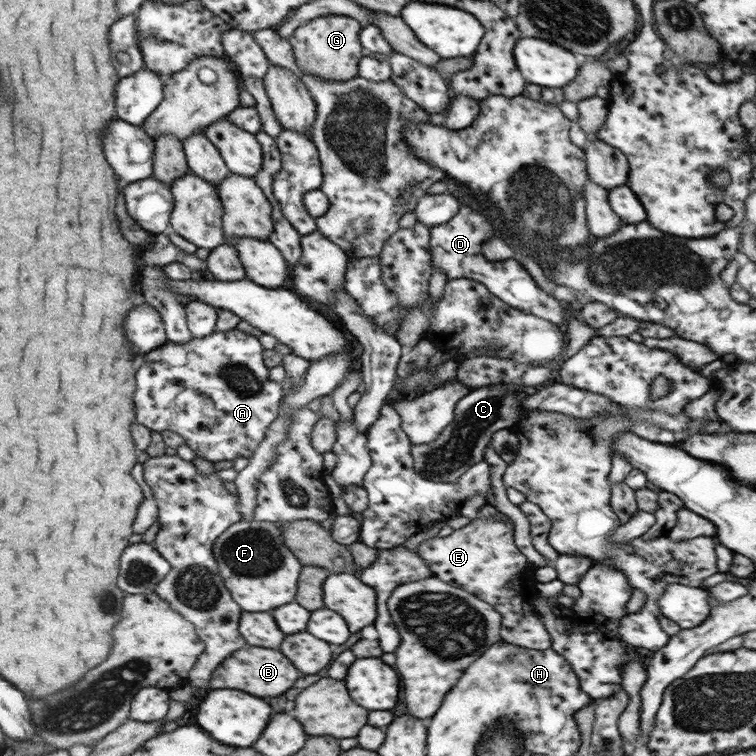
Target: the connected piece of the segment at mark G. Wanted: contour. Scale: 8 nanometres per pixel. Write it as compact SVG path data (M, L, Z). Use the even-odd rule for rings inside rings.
M343 15L320 16L301 24L289 38L299 70L334 82L359 76L359 62L365 54L359 39L362 27L354 18Z

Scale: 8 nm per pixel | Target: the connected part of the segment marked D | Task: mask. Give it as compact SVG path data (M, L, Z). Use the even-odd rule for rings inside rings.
M462 205L454 218L449 222L432 227L429 230L430 266L444 271L448 280L467 278L480 282L494 297L502 300L506 305L532 314L538 318L562 324L565 306L558 304L555 298L549 296L539 288L532 276L526 272L521 262L514 258L504 261L490 261L483 256L482 245L495 234L492 224L484 215L474 211L468 205Z

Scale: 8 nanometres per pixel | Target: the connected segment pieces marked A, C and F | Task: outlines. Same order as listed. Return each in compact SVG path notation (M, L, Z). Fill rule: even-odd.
M237 328L228 331L215 330L210 336L204 338L193 337L186 344L167 341L156 350L150 351L148 355L144 355L142 362L140 362L138 369L138 422L147 426L151 431L162 432L162 430L168 429L176 432L184 438L185 444L194 450L197 456L212 463L220 462L220 460L236 460L238 456L250 459L258 445L264 440L267 426L270 426L270 423L277 419L281 401L285 396L281 382L269 377L269 369L264 365L263 350L261 342L254 335Z
M490 384L473 388L464 398L461 398L455 408L454 422L448 425L435 441L425 445L411 445L411 458L415 471L432 482L456 482L473 464L482 462L485 449L491 442L492 435L503 428L515 429L522 418L520 402L514 393L508 391L507 384Z
M238 521L214 541L213 553L226 588L243 611L268 612L294 600L302 566L285 545L278 523Z

